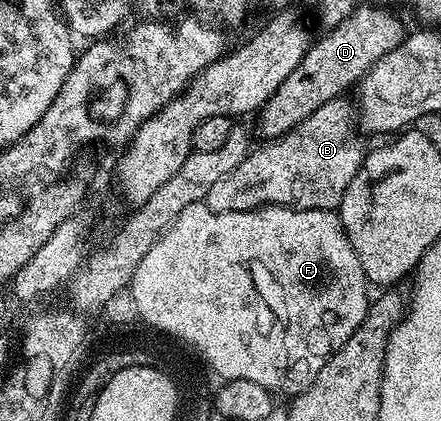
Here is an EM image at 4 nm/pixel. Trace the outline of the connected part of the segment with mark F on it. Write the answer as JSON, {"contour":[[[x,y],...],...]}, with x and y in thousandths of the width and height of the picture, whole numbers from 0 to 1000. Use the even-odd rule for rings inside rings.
{"contour":[[[456,480],[440,489],[422,489],[422,499],[413,499],[399,525],[363,558],[358,575],[340,584],[331,613],[313,622],[308,648],[299,653],[295,715],[349,770],[426,798],[429,808],[442,808],[472,853],[481,855],[481,865],[488,865],[510,893],[556,893],[574,907],[585,907],[585,917],[605,922],[628,943],[669,945],[707,917],[712,898],[721,898],[721,879],[730,879],[730,869],[748,860],[748,850],[785,812],[785,803],[794,803],[794,793],[812,784],[812,774],[834,743],[839,720],[834,691],[839,677],[812,622],[812,603],[803,603],[789,558],[782,556],[771,515],[760,501],[730,494],[601,489],[578,494],[571,504],[494,508]]]}

